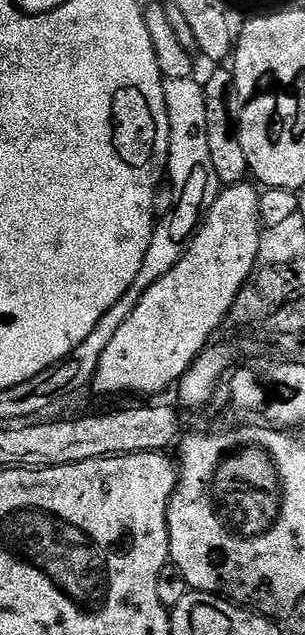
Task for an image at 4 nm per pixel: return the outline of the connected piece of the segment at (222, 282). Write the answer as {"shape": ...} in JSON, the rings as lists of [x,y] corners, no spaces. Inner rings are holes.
{"shape":[[[251,183],[229,184],[217,195],[214,206],[206,215],[196,235],[184,250],[184,256],[134,306],[130,318],[122,322],[122,327],[114,333],[114,338],[106,345],[102,358],[98,358],[98,370],[94,388],[108,396],[120,396],[129,392],[132,396],[156,396],[175,385],[188,372],[188,367],[196,357],[209,347],[212,335],[227,321],[228,312],[238,298],[239,290],[253,269],[257,267],[262,221],[260,219],[259,191],[251,188]]]}

